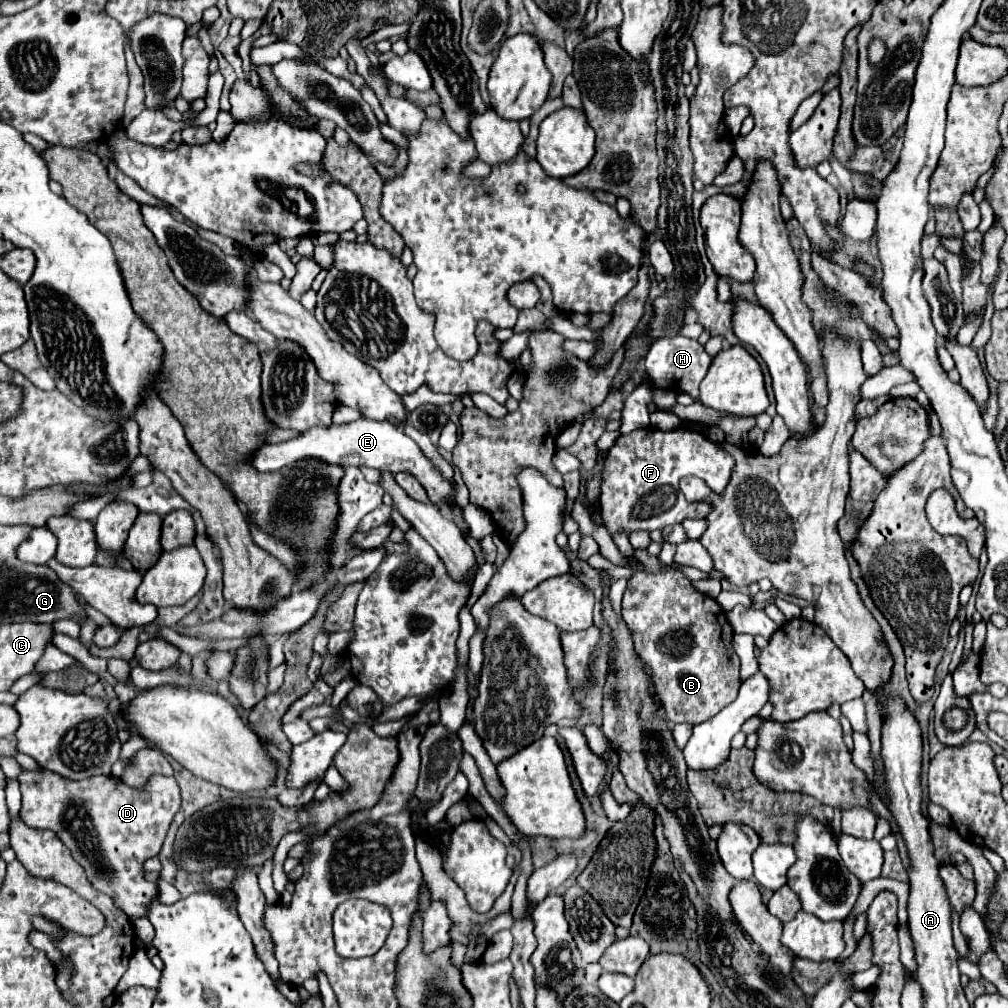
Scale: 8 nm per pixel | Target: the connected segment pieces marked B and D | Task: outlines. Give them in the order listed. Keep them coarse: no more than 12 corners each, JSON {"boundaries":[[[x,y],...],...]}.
{"boundaries":[[[636,571],[622,617],[668,721],[734,701],[740,659],[714,599]],[[112,775],[20,777],[20,819],[50,829],[130,919],[180,789]]]}

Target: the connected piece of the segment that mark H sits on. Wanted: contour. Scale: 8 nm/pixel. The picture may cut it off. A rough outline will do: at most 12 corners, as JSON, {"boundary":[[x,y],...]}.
{"boundary":[[682,335],[650,345],[646,373],[696,401],[712,357]]}

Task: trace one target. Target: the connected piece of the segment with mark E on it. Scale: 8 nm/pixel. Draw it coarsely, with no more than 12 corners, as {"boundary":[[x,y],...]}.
{"boundary":[[358,419],[264,445],[258,471],[302,457],[418,477],[446,509],[454,487],[392,423]]}

